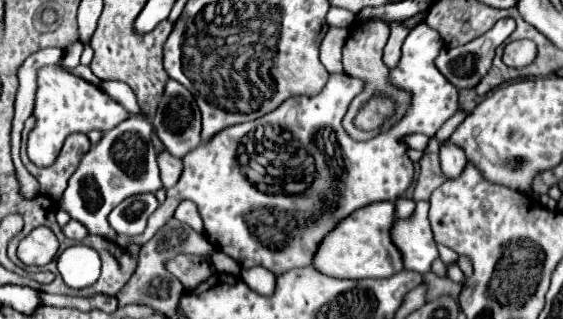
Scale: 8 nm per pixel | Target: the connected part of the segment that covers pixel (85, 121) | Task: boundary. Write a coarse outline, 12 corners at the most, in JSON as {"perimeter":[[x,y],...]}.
{"perimeter":[[60,65],[38,71],[28,159],[52,165],[70,133],[130,113]]}

